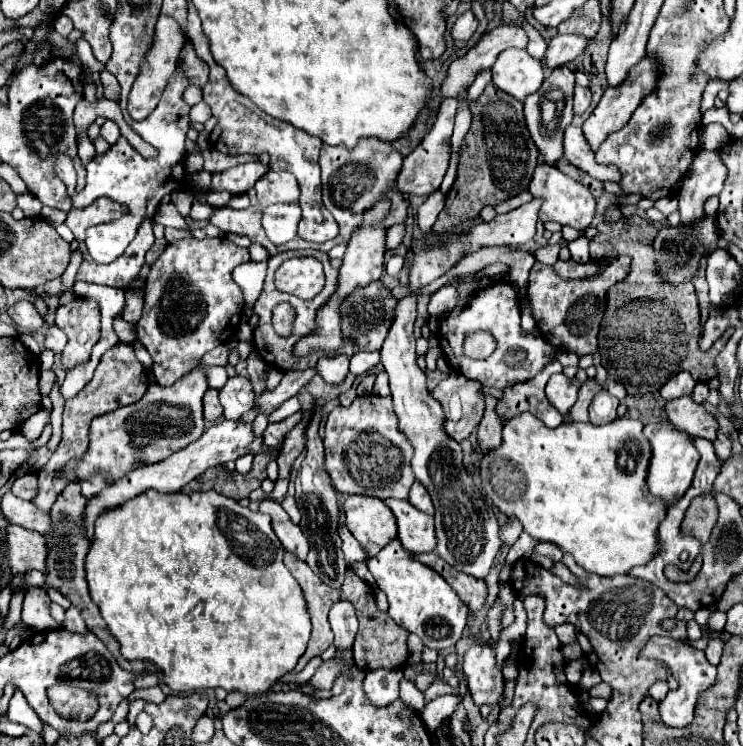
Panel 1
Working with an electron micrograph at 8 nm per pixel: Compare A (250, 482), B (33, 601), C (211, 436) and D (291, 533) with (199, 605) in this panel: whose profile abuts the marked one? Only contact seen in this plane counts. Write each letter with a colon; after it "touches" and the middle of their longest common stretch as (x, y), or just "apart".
A: touches (210, 489)
B: apart
C: touches (128, 501)
D: touches (273, 528)

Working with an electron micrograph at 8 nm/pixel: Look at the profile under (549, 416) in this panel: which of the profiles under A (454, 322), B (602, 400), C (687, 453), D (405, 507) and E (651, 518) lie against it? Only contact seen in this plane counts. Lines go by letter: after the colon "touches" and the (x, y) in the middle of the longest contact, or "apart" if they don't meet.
A: touches (529, 378)
B: apart
C: apart
D: apart
E: touches (537, 417)

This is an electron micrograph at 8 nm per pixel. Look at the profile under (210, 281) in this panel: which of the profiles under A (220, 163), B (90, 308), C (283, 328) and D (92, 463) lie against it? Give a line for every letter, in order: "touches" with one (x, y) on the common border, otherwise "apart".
A: apart
B: apart
C: apart
D: touches (192, 369)

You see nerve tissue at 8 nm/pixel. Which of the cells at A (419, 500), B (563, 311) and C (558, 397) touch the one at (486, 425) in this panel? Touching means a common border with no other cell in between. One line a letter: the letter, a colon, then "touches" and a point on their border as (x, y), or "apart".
A: apart
B: apart
C: apart

